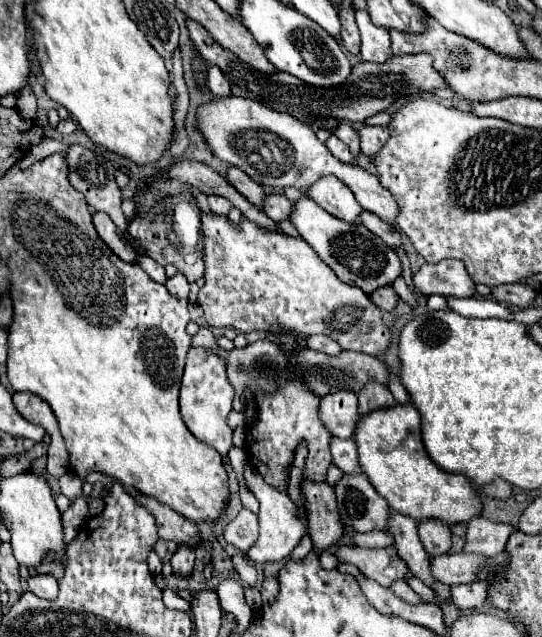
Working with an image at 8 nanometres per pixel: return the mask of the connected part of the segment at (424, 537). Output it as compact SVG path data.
M426 519L418 523L420 529L420 541L424 545L424 549L428 551L428 555L438 557L450 551L452 547L452 533L448 529L446 523L436 521L436 519Z

